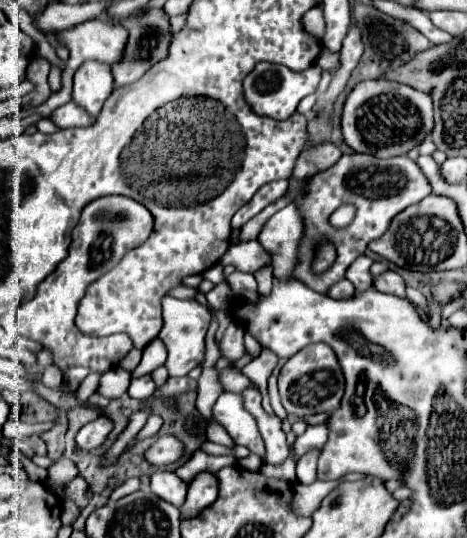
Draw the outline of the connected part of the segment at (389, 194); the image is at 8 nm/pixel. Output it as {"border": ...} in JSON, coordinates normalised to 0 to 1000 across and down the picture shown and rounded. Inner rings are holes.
{"border":[[[737,286],[715,309],[668,327],[630,368],[630,379],[638,383],[638,390],[647,398],[651,431],[647,431],[647,442],[638,454],[638,487],[625,502],[625,513],[634,520],[642,520],[647,528],[655,528],[660,535],[668,535],[672,543],[698,546],[698,539],[711,528],[719,528],[724,520],[737,517],[741,498],[771,472],[779,472],[784,457],[831,428],[831,416],[839,413],[839,405],[848,398],[857,398],[861,390],[869,390],[874,383],[882,383],[891,375],[899,375],[921,357],[925,353],[921,353],[916,331],[899,320],[891,301],[869,290],[844,290],[844,294],[818,297],[818,294],[801,294],[792,286]],[[732,379],[762,383],[762,401],[749,420],[728,428],[728,424],[715,424],[702,413],[702,405]],[[690,439],[707,442],[715,450],[715,457],[724,465],[724,480],[702,506],[694,506],[690,513],[672,513],[664,506],[668,461],[672,461],[677,446],[685,446]]]}

